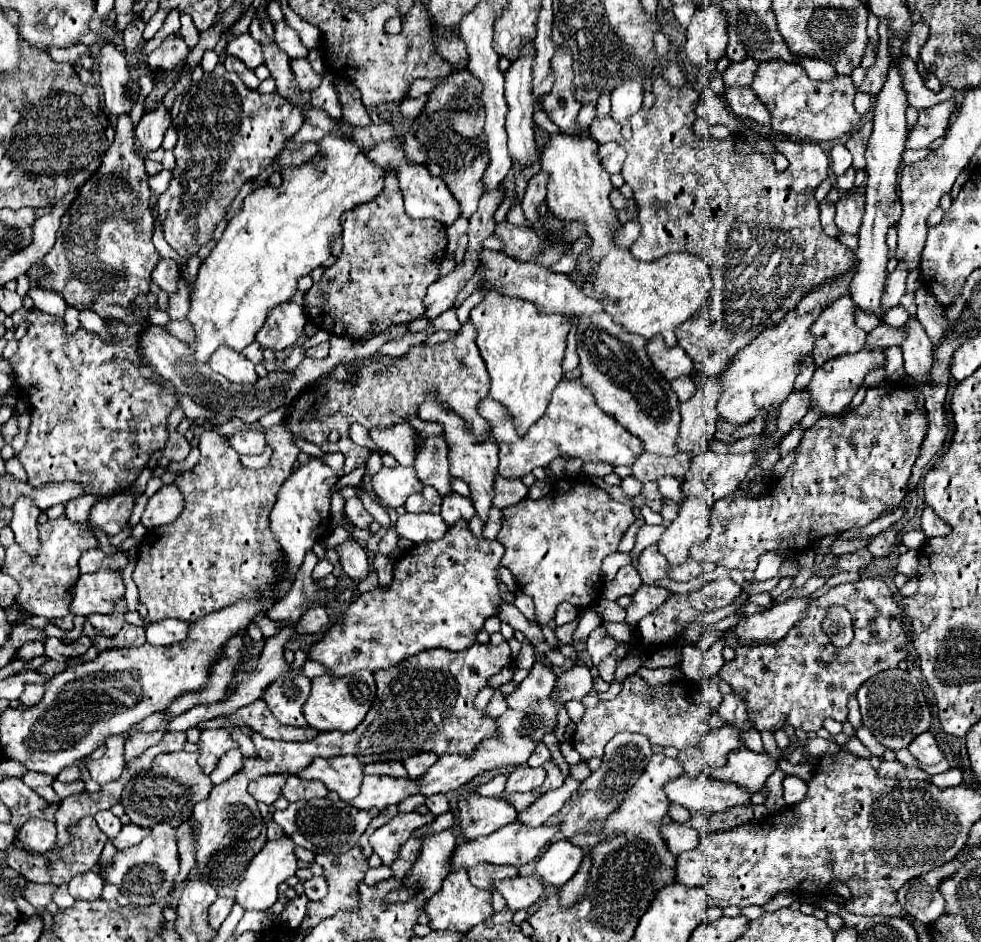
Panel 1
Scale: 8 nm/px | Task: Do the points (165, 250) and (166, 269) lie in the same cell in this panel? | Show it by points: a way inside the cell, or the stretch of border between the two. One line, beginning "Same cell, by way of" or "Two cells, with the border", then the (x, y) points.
Two cells, with the border (163, 258), (172, 258), (174, 259), (174, 261), (176, 261), (176, 263), (179, 263), (179, 272), (181, 274)

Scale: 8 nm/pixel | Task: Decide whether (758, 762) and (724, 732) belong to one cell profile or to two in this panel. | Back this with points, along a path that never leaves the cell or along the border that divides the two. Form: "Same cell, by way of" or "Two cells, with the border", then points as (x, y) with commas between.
Two cells, with the border (711, 774), (713, 770), (725, 767), (727, 760), (729, 759), (729, 754), (734, 749), (743, 746)

